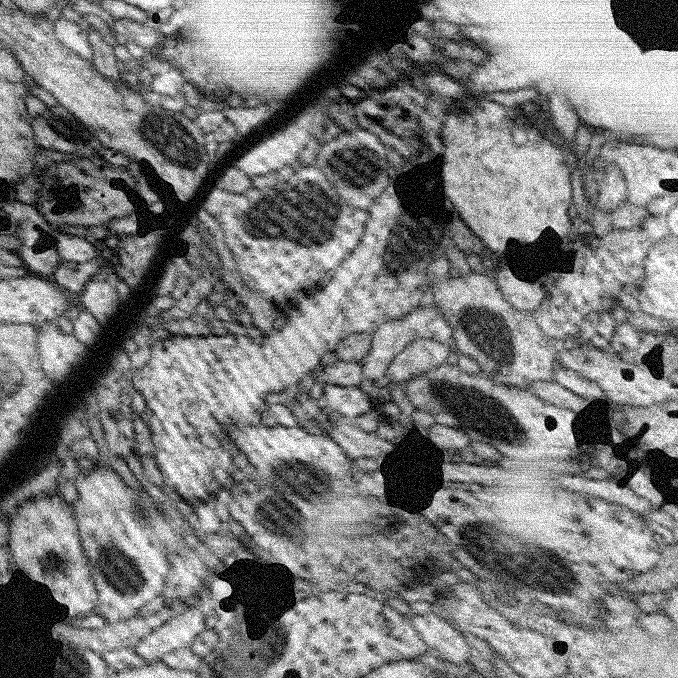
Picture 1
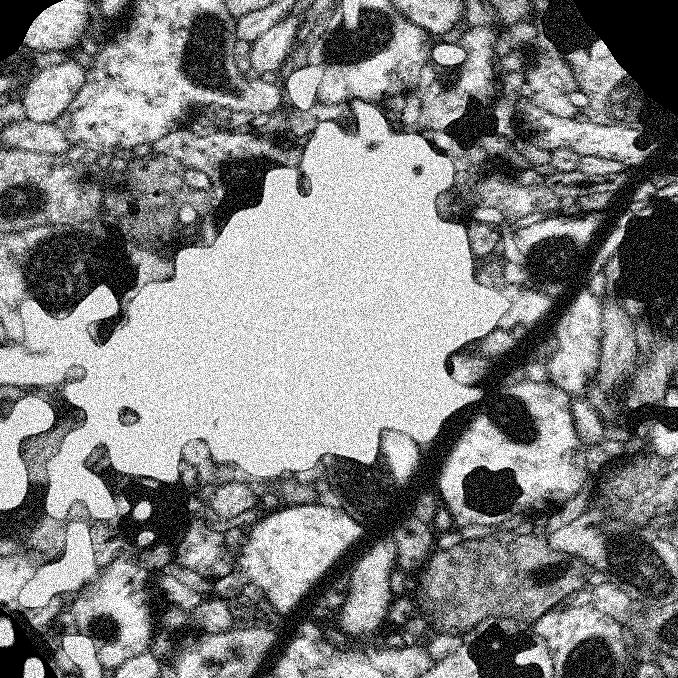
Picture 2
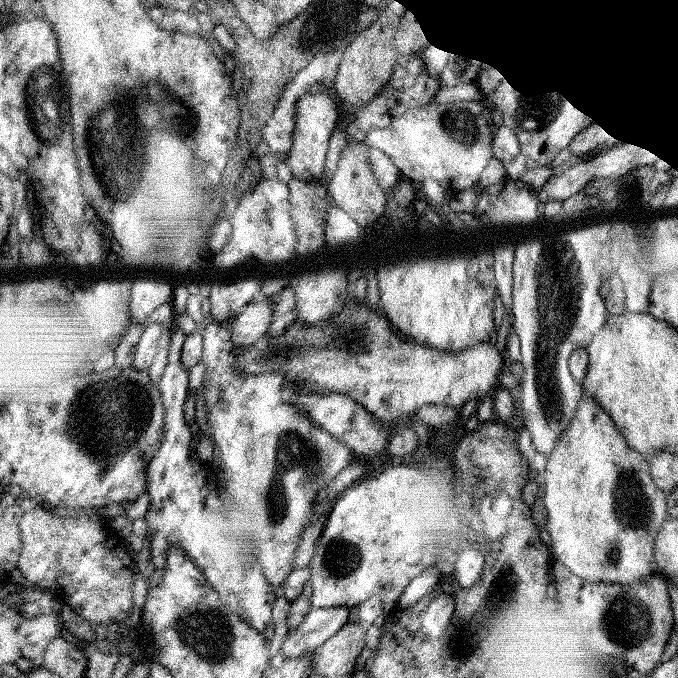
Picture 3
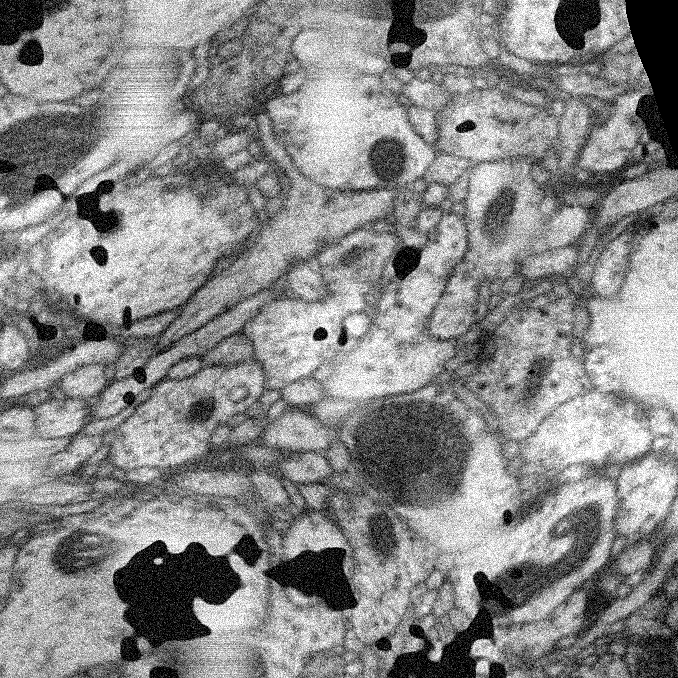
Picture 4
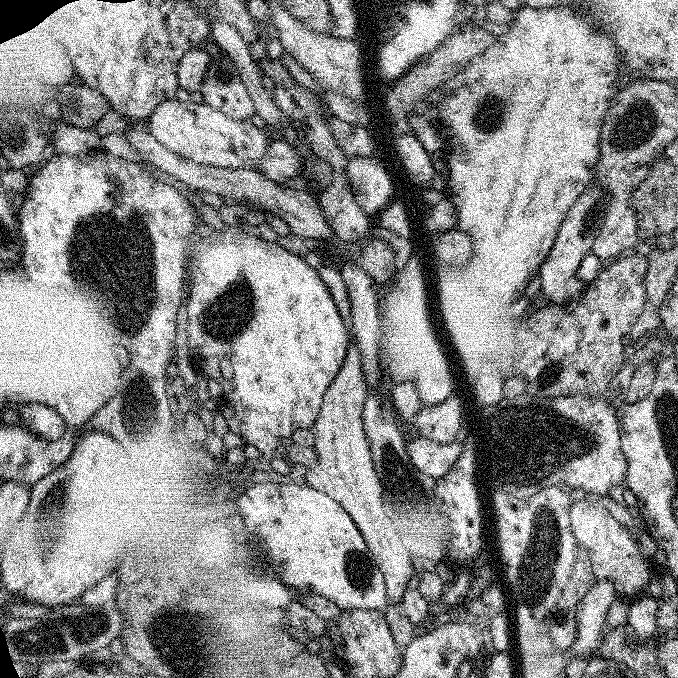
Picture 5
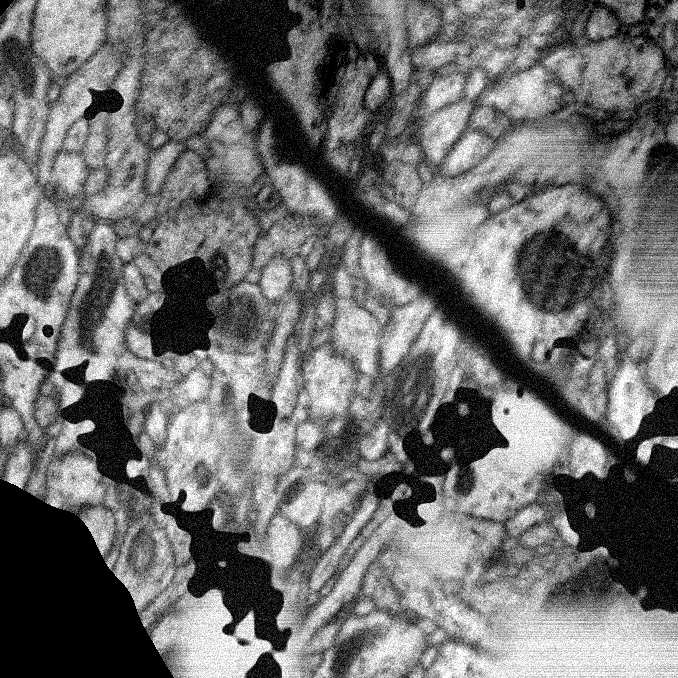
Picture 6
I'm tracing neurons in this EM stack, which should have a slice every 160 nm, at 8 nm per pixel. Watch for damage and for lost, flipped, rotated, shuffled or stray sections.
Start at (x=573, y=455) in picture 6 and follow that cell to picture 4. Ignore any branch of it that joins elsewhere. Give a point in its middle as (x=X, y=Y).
(x=310, y=47)

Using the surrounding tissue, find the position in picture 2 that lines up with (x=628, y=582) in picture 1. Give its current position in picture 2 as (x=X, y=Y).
(x=12, y=324)

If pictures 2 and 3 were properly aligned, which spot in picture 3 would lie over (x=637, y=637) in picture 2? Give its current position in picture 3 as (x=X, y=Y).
(x=608, y=668)

